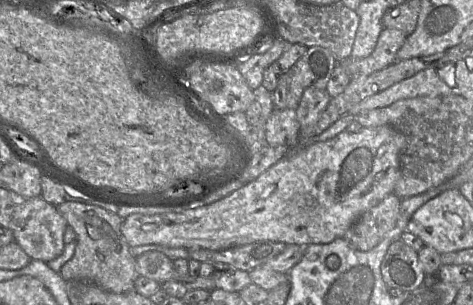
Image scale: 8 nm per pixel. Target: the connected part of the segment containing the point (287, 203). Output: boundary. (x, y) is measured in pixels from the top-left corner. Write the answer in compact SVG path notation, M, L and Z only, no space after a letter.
M390 126L362 128L358 133L348 133L344 130L330 140L304 146L300 151L289 152L286 157L269 167L256 179L211 204L194 209L187 209L180 213L163 213L156 215L131 214L123 220L121 232L130 247L157 244L169 248L202 248L219 251L259 241L282 242L287 245L296 244L301 246L307 246L309 244L327 244L337 238L343 238L351 225L364 212L378 204L388 194L393 193L394 186L399 179L399 154L405 146L406 138L404 135Z

